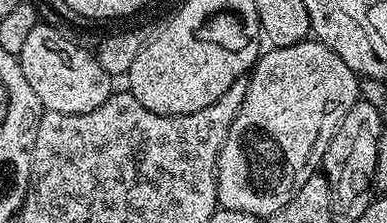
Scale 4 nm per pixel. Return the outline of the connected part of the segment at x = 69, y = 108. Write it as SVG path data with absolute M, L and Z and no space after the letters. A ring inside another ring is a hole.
M38 24L27 35L19 61L23 76L27 76L27 84L31 84L45 110L68 114L95 112L99 104L115 93L114 79L101 67L96 53L75 44L51 24Z

